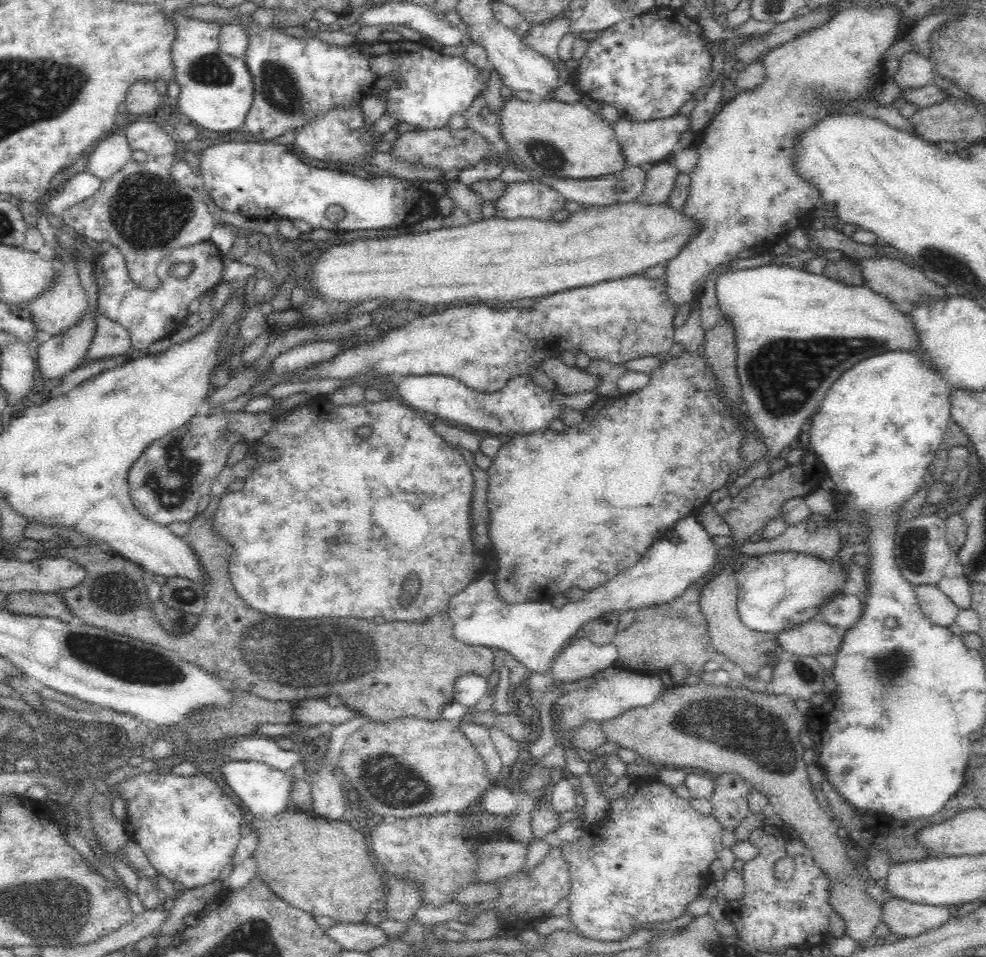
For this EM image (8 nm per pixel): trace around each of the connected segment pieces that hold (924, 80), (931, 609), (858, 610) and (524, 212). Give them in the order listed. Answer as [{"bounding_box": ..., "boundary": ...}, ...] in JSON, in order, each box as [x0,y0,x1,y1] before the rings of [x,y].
[{"bounding_box":[892,50,934,90],"boundary":[[[912,50],[899,59],[900,66],[892,78],[901,90],[914,90],[933,82],[934,69],[928,57],[918,55],[916,50]]]},{"bounding_box":[914,585,961,627],"boundary":[[[916,585],[914,588],[924,617],[937,627],[950,627],[961,609],[950,601],[939,586]]]},{"bounding_box":[820,594,864,630],"boundary":[[[838,594],[826,602],[826,606],[820,610],[820,617],[827,624],[837,629],[850,630],[856,622],[862,618],[864,603],[859,597]]]},{"bounding_box":[495,181,567,220],"boundary":[[[516,181],[495,201],[495,218],[553,220],[556,211],[565,208],[567,200],[552,187],[540,182]]]}]

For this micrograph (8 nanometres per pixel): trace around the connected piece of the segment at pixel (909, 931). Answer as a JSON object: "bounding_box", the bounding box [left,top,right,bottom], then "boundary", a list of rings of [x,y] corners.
{"bounding_box":[881,898,953,938],"boundary":[[[893,898],[881,905],[881,922],[889,928],[891,938],[914,938],[924,934],[926,930],[946,924],[953,913],[950,906],[930,906],[903,898]]]}

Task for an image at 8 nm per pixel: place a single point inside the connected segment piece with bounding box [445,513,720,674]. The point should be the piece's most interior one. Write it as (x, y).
(533, 632)

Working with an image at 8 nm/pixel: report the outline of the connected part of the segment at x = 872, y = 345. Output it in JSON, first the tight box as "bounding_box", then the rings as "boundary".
{"bounding_box":[715,264,922,497],"boundary":[[[766,264],[720,274],[715,282],[715,291],[720,307],[719,318],[729,318],[734,327],[738,356],[735,364],[740,378],[743,408],[768,447],[765,458],[756,460],[750,468],[746,468],[743,475],[734,476],[732,482],[727,485],[728,495],[732,497],[753,480],[769,474],[772,460],[782,455],[788,444],[798,438],[803,422],[815,414],[830,386],[852,364],[890,352],[889,350],[908,350],[922,356],[917,330],[911,318],[889,298],[876,294],[865,284],[846,284],[822,273],[803,271],[795,265]]]}

